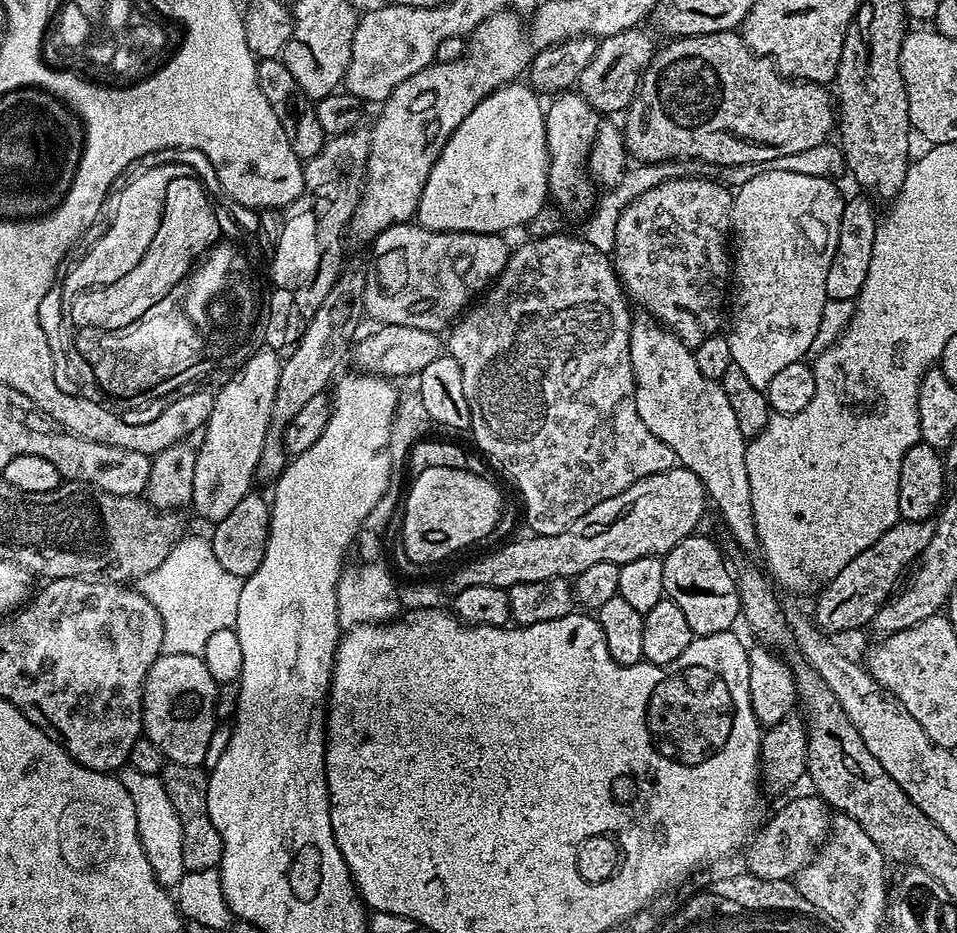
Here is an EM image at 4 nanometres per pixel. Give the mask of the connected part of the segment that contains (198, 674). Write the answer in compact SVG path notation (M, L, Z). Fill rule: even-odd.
M162 654L150 666L144 683L144 730L143 735L158 750L162 750L165 761L191 768L199 768L208 756L212 735L216 732L216 688L218 682L210 674L203 655Z

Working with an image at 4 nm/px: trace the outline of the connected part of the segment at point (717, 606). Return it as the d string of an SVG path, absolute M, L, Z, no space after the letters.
M693 534L682 538L678 546L674 546L670 551L665 552L662 559L662 586L667 599L673 600L686 617L686 623L690 625L693 637L709 636L719 632L729 631L733 627L735 620L741 619L740 599L738 598L738 586L733 569L730 567L719 543L715 544L708 536Z

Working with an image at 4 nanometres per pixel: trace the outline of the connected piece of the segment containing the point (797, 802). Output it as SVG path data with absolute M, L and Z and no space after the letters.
M796 796L788 800L772 817L763 821L754 839L747 845L747 871L758 878L792 880L803 870L828 839L830 831L830 809L819 796Z

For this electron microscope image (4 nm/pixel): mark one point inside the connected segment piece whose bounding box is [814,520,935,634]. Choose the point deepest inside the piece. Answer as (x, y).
(852, 598)

